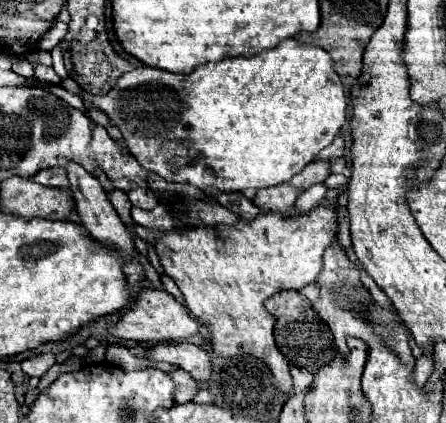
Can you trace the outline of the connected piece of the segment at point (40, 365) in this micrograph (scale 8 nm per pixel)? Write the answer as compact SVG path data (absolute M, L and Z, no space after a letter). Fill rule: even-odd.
M36 354L36 356L30 356L30 358L26 358L24 362L22 362L22 370L24 370L24 374L28 374L28 376L44 376L48 370L50 370L50 366L54 366L56 364L56 358L54 358L54 354Z

